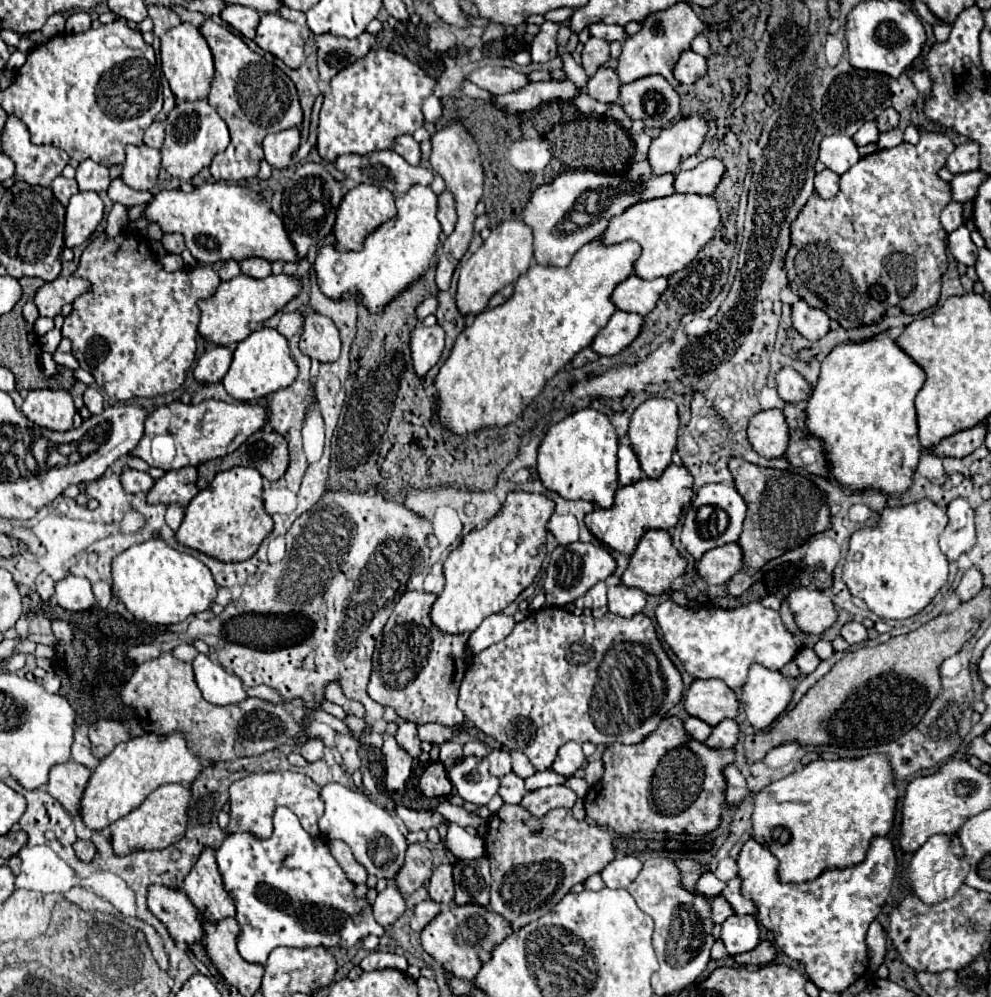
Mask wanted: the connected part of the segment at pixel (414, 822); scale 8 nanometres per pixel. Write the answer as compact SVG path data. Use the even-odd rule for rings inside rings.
M395 806L395 812L399 818L405 822L407 830L417 832L417 830L429 830L429 828L439 828L441 824L449 824L437 810L409 810L405 806Z

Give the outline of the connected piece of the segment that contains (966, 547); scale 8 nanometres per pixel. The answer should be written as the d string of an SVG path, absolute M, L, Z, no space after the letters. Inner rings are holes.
M957 498L947 506L949 524L939 536L939 546L949 562L969 552L975 542L975 512L965 498Z

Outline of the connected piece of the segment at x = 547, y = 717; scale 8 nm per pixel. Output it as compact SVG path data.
M545 606L523 622L517 622L507 638L471 660L457 706L475 728L503 744L503 748L525 754L537 772L545 772L553 766L557 750L569 740L593 744L643 742L681 700L681 694L683 682L679 670L667 658L653 622L645 614L623 618L609 612L601 620L595 620L583 614L575 616L565 608Z

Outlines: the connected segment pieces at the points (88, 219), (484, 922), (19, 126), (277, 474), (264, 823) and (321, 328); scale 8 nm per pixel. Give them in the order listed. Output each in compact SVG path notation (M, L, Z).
M79 192L71 198L65 216L65 246L73 248L89 240L103 220L103 202L97 192Z
M463 904L463 906L449 906L441 910L421 932L421 944L427 954L431 954L445 970L453 970L459 978L473 980L483 964L491 960L491 952L509 936L513 934L511 922L501 914L495 914L491 908L479 904Z
M13 114L5 122L3 152L15 162L17 178L33 186L49 186L69 164L65 150L31 144L25 122Z
M259 430L257 434L249 436L249 442L239 446L233 454L225 458L215 458L201 464L197 486L203 490L215 478L215 474L229 470L233 466L251 466L259 470L267 480L279 480L289 466L289 450L287 442L281 434Z
M281 770L281 772L267 772L267 774L249 774L229 786L229 806L231 806L231 820L229 820L229 832L237 830L253 830L257 838L269 838L273 824L273 810L277 806L287 806L291 812L295 812L301 820L301 826L313 834L313 838L321 840L321 830L317 826L317 820L323 814L323 802L317 798L317 784L295 770Z
M309 314L303 324L299 348L319 362L335 362L339 358L341 340L333 320L323 314Z

